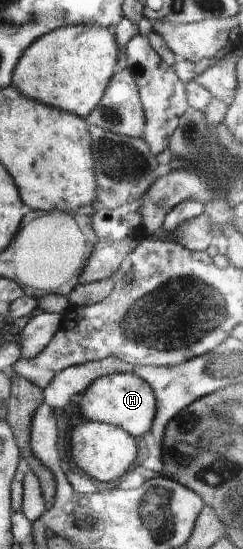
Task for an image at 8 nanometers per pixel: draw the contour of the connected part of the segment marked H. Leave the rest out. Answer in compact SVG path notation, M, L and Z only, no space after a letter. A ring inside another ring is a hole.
M114 373L96 379L83 392L79 404L84 420L113 424L132 436L142 436L151 430L157 406L154 389L148 381L134 373Z

